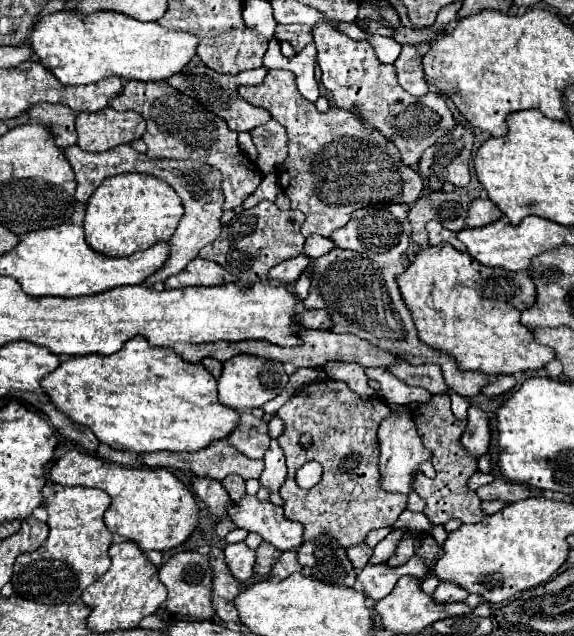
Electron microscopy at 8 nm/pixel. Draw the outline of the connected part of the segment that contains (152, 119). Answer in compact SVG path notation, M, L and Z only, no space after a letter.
M138 80L124 82L122 92L112 100L116 110L134 110L148 122L148 132L142 140L148 146L150 158L174 158L174 160L204 160L218 168L224 176L222 192L226 196L224 210L240 206L262 182L258 166L238 148L238 132L232 132L222 118L212 112L204 112L190 96L180 94L170 84L144 84Z

